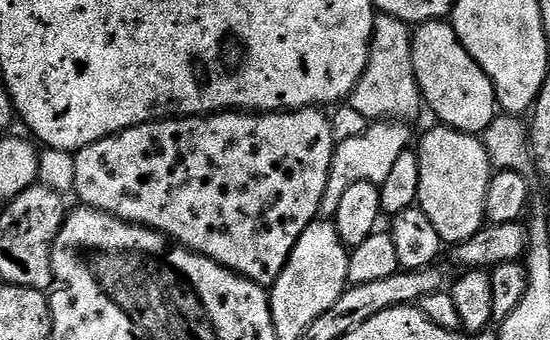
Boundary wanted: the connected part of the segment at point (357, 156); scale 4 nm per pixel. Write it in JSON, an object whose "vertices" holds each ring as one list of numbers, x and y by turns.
{"vertices":[[382,121,379,123,372,123,367,126,368,130,365,133,356,133,353,137,348,137,345,141,341,140,336,146,336,152,332,155,332,166,330,167,330,175,326,183,326,191,324,198,320,204,321,214,327,209,332,209,335,213,338,211,338,203,342,203,342,195,346,195,346,187,350,187,354,183,374,183,381,185,394,167,394,163,398,163,398,157,403,153,409,152,410,145,408,140,411,139,412,133,408,130,407,124,399,121]]}

